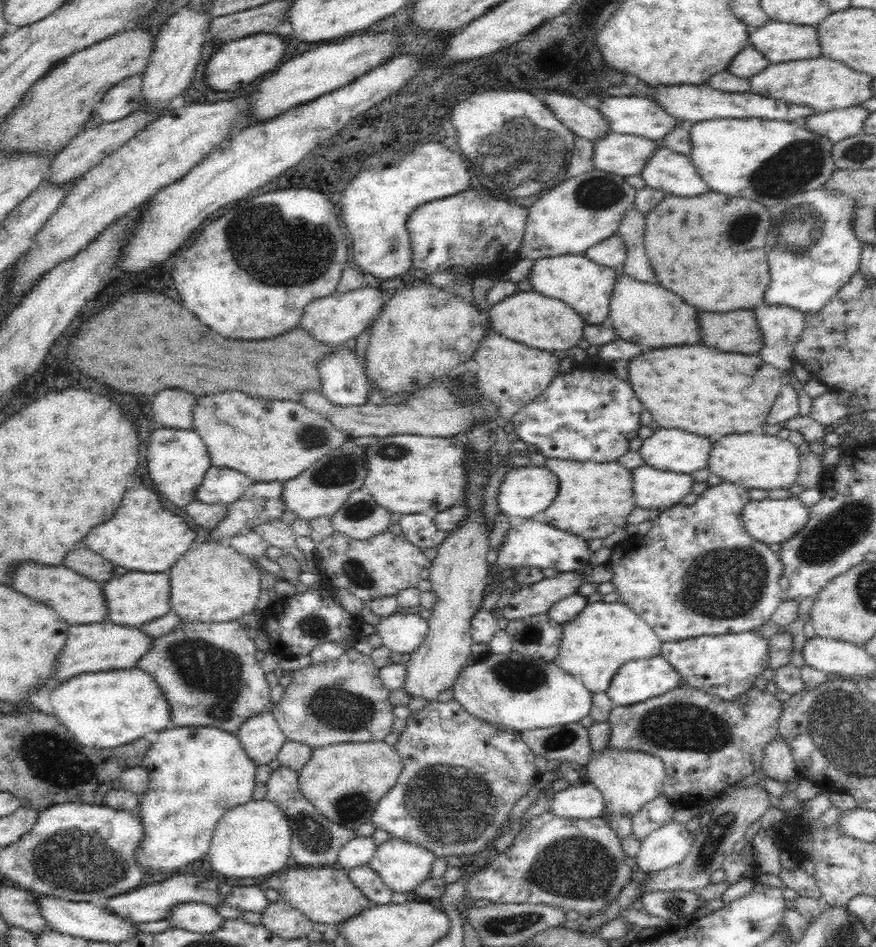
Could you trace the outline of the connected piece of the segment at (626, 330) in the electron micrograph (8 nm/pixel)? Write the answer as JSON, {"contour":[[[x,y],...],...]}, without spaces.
{"contour":[[[619,269],[609,300],[608,325],[620,339],[650,349],[698,344],[701,338],[696,322],[696,307],[682,302],[676,294],[658,283],[633,280]]]}

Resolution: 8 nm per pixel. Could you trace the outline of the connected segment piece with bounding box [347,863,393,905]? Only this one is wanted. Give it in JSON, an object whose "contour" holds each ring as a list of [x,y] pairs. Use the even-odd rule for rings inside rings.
{"contour":[[[368,863],[347,871],[350,880],[373,905],[391,903],[393,891],[384,884],[380,875],[374,872]]]}

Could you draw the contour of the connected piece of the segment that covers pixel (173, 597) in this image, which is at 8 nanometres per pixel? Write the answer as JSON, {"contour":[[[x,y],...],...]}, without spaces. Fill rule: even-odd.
{"contour":[[[228,536],[218,542],[199,543],[196,549],[188,549],[168,570],[170,579],[170,611],[178,614],[182,621],[188,623],[231,622],[256,609],[256,602],[261,591],[261,568],[238,554],[231,546]]]}

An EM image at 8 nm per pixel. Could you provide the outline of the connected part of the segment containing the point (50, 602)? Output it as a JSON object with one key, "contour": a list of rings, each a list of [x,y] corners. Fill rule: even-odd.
{"contour":[[[18,564],[14,567],[11,579],[12,588],[52,608],[69,626],[108,621],[108,606],[105,604],[101,584],[63,564],[58,566]]]}

